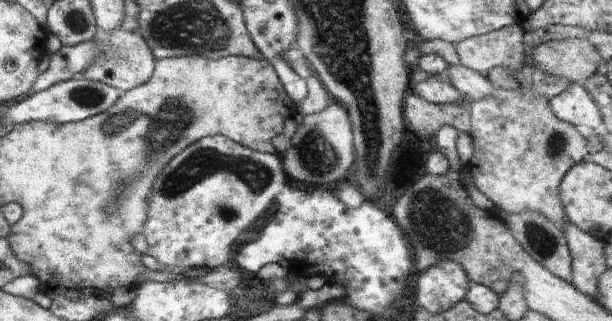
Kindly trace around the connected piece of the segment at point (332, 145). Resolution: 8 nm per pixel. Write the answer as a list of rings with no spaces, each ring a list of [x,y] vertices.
[[[329,104],[322,112],[304,115],[300,127],[290,140],[290,148],[280,154],[284,174],[288,180],[310,182],[318,186],[334,184],[348,174],[354,162],[352,140],[351,120],[346,108],[340,104]]]

